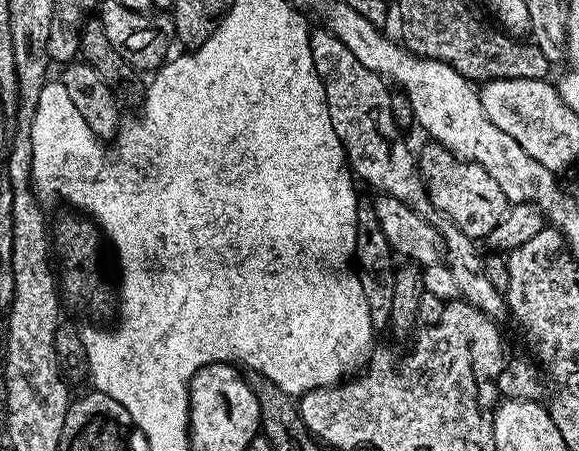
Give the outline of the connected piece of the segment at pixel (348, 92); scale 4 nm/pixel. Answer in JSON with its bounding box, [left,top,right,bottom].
[309,29,509,321]

